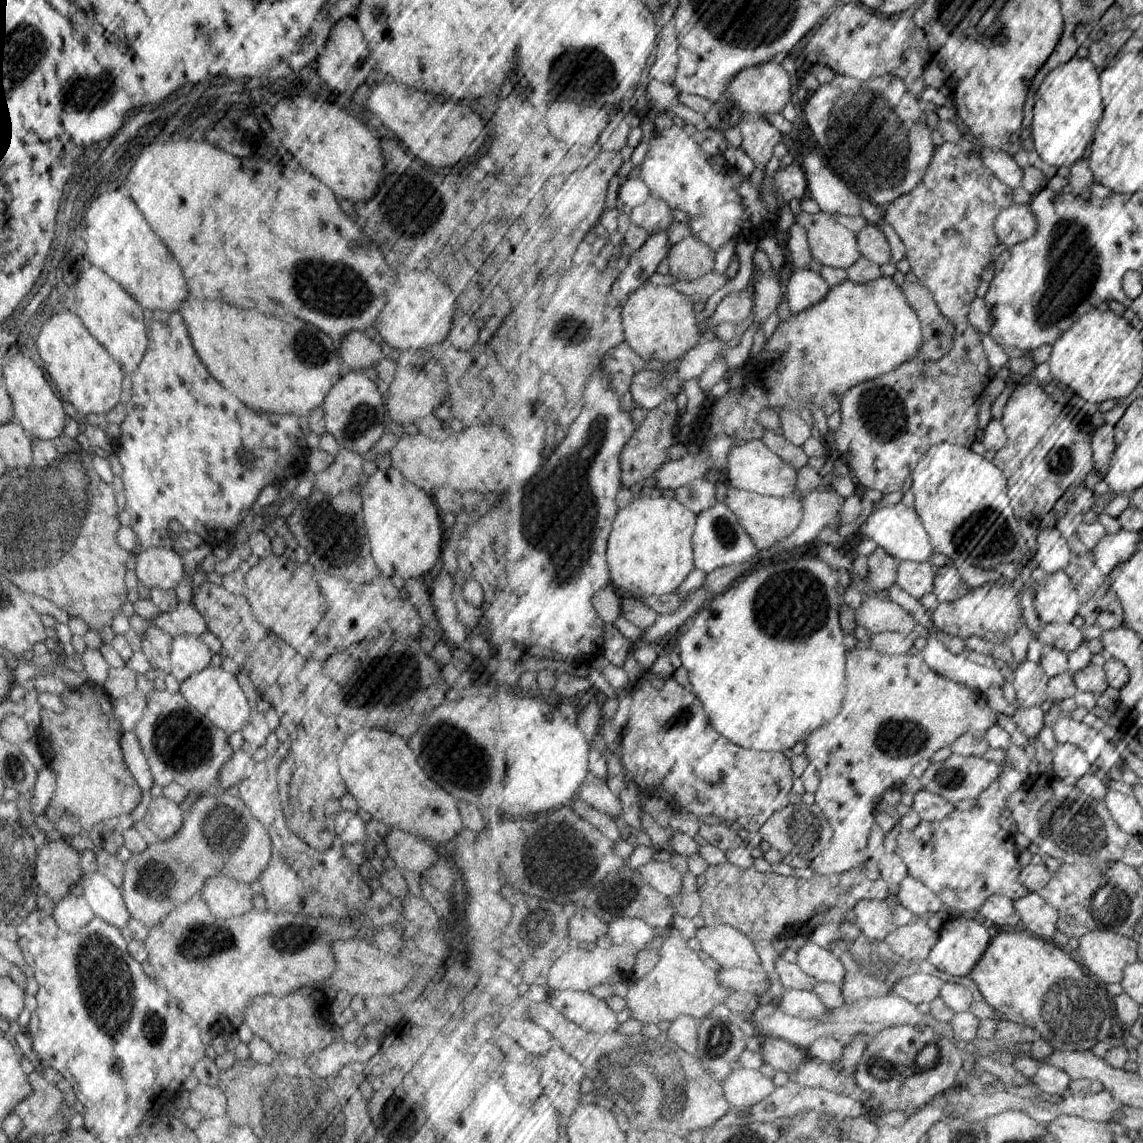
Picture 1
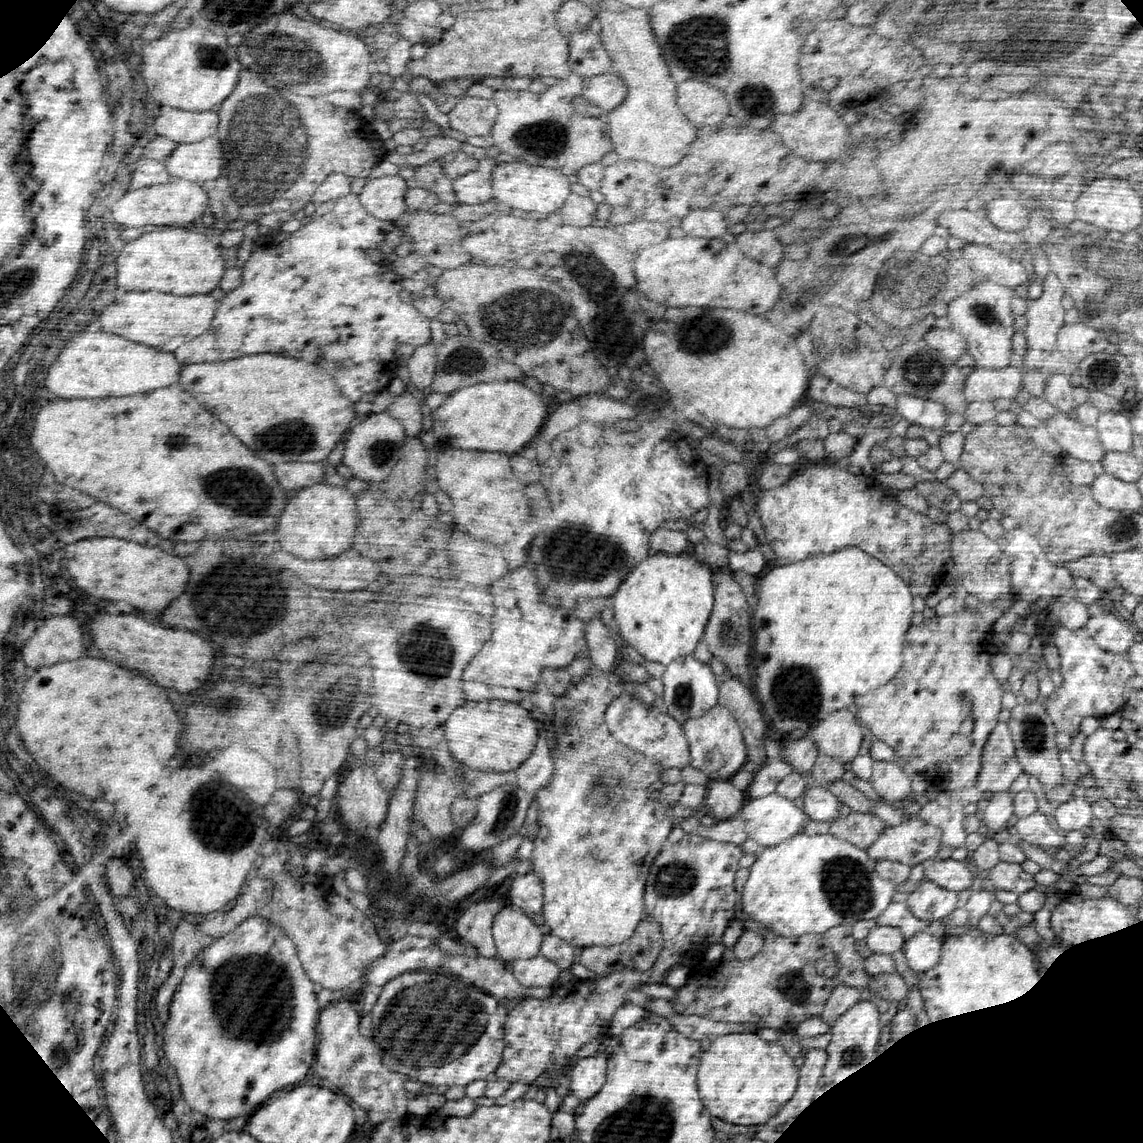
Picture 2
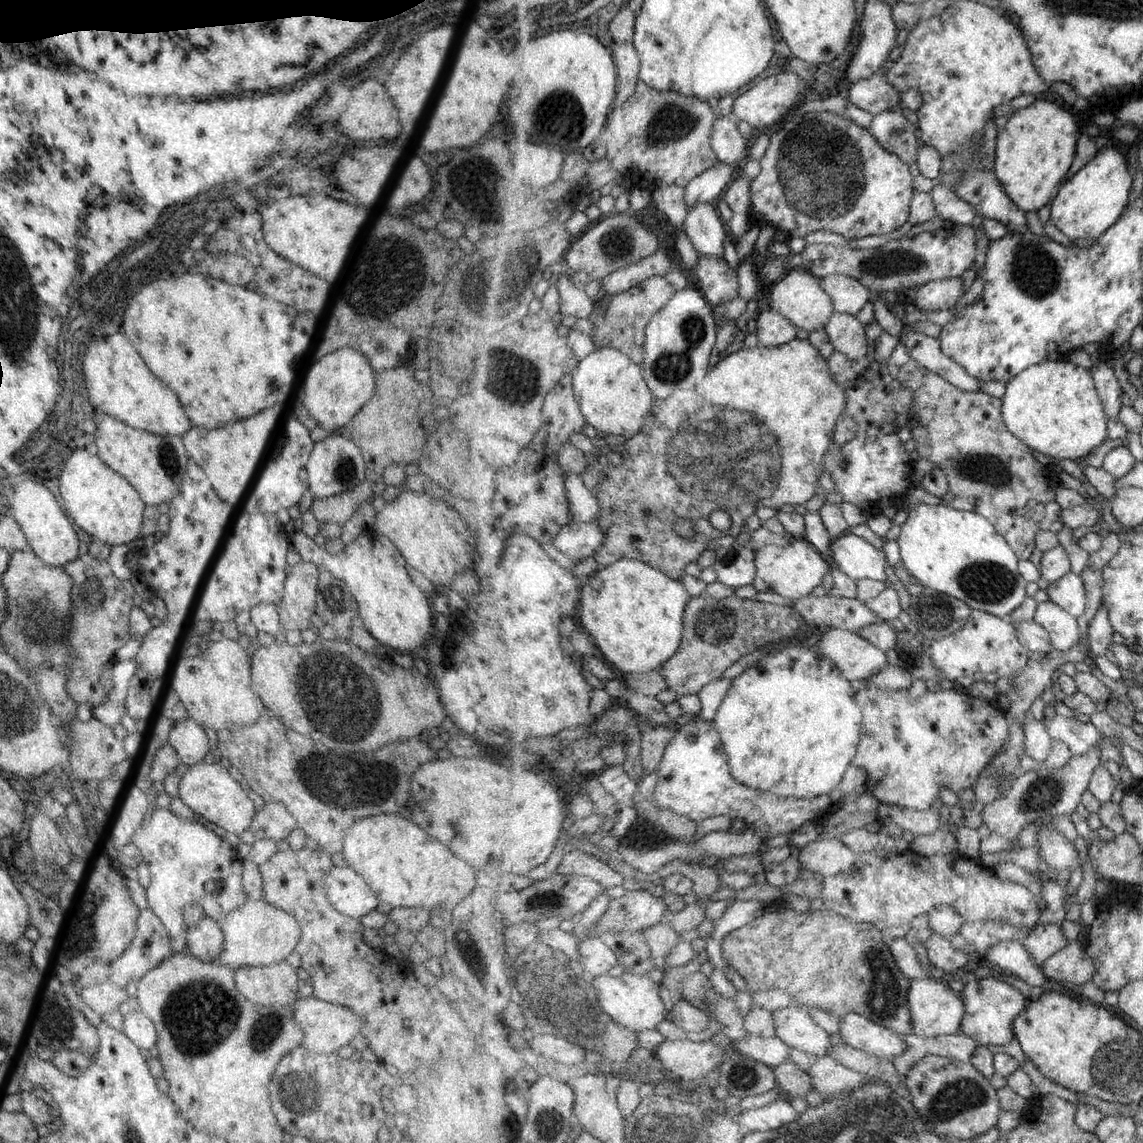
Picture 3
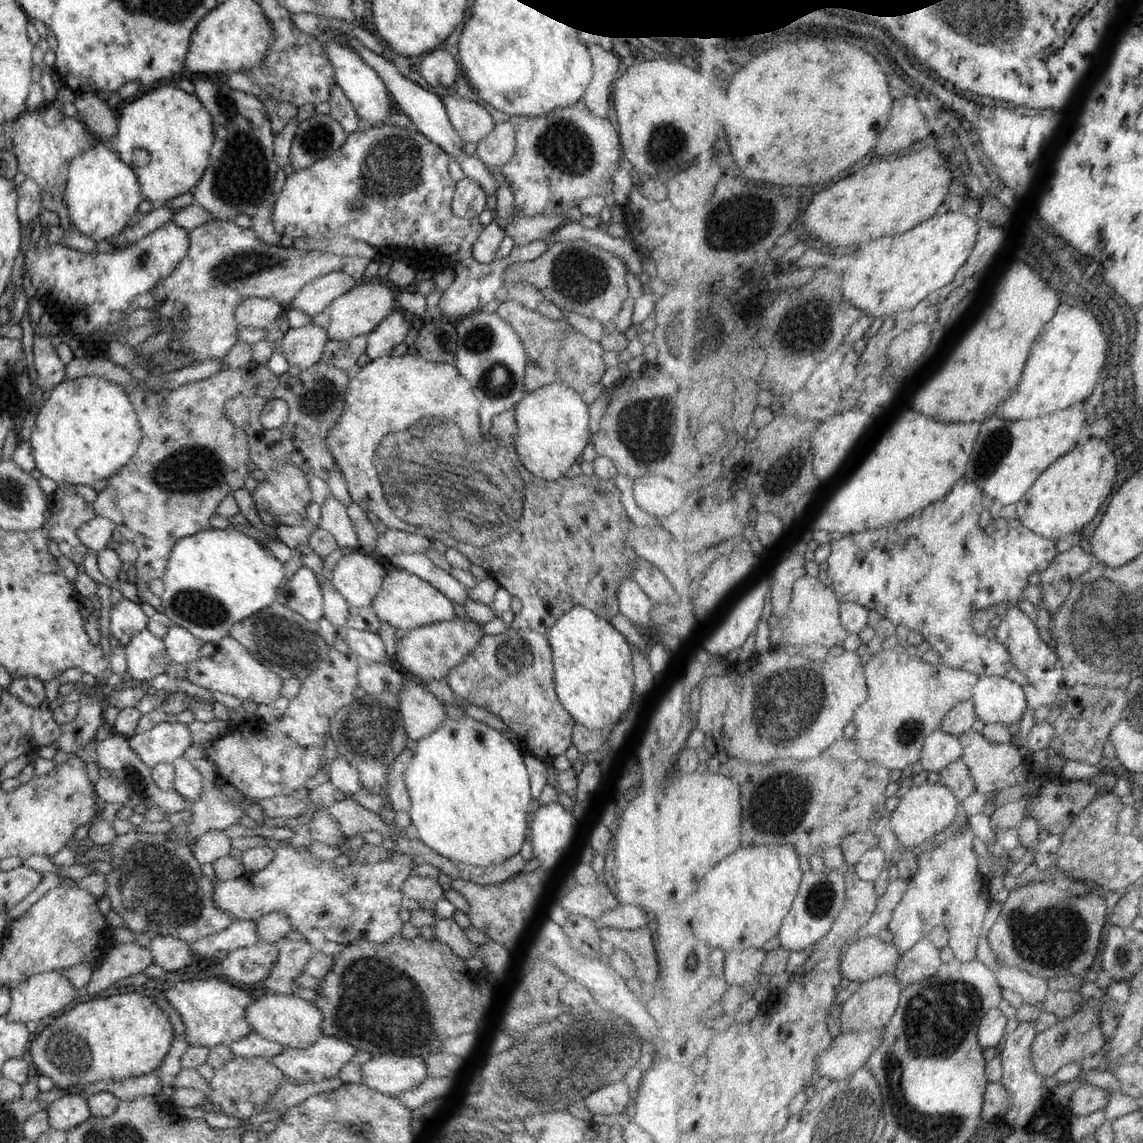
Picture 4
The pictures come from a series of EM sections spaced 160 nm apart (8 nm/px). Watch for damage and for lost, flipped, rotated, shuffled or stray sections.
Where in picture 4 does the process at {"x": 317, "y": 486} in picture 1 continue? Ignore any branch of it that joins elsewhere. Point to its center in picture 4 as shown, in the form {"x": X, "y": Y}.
{"x": 814, "y": 619}

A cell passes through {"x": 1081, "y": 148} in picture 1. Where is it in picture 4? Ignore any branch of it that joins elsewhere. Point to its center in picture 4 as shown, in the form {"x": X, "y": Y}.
{"x": 170, "y": 123}

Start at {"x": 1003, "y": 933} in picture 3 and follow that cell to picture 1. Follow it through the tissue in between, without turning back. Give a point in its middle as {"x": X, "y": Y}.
{"x": 919, "y": 899}

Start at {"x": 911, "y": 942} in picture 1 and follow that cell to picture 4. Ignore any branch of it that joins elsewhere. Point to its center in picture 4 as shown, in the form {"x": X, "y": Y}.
{"x": 283, "y": 1019}

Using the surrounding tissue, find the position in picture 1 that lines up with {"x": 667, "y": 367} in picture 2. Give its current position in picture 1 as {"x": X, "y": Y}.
{"x": 455, "y": 706}

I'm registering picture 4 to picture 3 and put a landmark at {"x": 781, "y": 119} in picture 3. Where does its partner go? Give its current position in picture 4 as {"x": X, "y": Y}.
{"x": 430, "y": 131}

